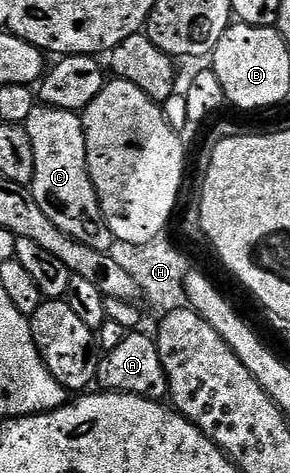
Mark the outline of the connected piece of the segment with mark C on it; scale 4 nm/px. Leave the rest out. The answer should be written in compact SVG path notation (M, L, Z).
M38 105L31 109L31 117L27 117L23 125L27 129L27 137L31 137L31 146L35 148L35 177L31 190L39 209L47 213L47 221L63 229L63 233L76 243L108 251L115 240L89 176L82 116L75 111Z

